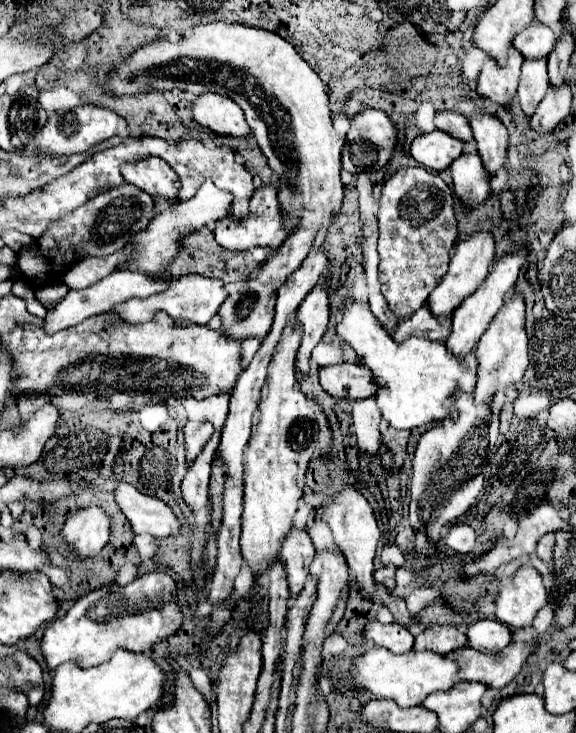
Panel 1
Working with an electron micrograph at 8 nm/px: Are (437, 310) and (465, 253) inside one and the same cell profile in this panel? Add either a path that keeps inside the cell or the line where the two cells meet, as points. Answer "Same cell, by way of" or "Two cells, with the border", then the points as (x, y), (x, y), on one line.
Same cell, by way of (459, 286)

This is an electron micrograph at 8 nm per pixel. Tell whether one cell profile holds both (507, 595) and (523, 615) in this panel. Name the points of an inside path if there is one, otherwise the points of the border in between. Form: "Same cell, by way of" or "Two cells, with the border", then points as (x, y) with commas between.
Same cell, by way of (513, 606)

